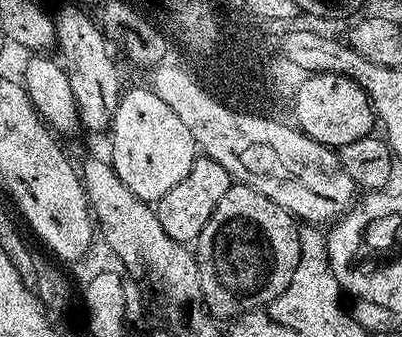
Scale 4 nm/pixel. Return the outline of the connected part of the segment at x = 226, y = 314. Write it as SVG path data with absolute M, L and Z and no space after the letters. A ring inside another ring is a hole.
M244 183L232 185L225 197L217 201L213 217L205 221L205 229L201 229L193 244L195 264L199 267L203 305L208 312L216 320L234 321L247 311L256 311L259 307L272 303L281 293L285 293L289 281L293 281L293 273L301 257L298 231L296 220L284 207L269 201L269 197L249 189Z

